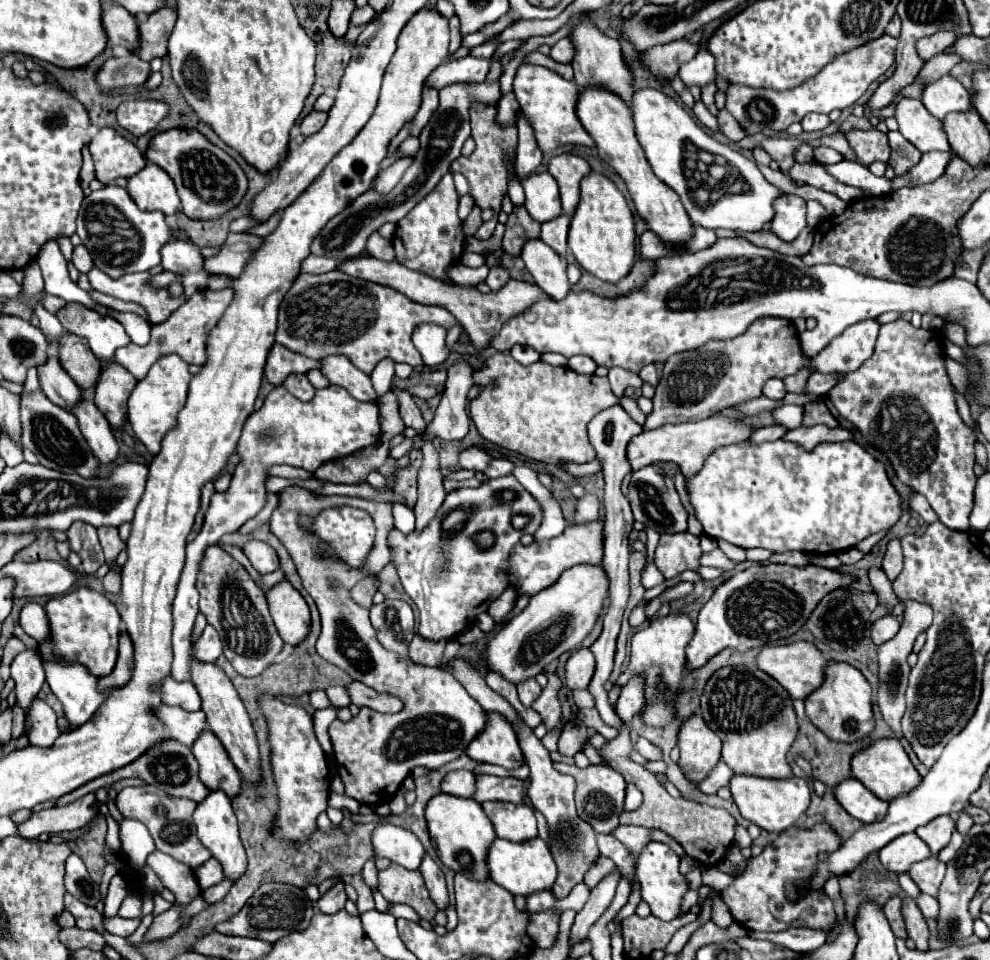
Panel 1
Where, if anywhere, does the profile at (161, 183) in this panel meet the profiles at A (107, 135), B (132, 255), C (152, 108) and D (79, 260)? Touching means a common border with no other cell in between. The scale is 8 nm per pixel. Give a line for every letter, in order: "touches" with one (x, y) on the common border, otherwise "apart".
A: touches (138, 171)
B: touches (144, 209)
C: apart
D: apart

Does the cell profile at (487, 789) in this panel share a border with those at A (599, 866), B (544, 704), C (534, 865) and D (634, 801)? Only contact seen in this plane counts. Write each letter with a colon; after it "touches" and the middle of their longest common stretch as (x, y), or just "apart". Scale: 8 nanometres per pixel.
A: apart
B: apart
C: apart
D: apart

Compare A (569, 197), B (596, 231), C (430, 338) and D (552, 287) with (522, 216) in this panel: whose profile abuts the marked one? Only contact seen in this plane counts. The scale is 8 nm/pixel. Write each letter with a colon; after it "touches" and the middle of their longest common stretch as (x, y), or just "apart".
A: apart
B: apart
C: apart
D: touches (525, 243)

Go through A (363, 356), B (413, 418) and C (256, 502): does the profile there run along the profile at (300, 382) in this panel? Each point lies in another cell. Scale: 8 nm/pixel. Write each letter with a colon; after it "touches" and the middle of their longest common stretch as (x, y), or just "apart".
A: apart
B: apart
C: touches (296, 396)

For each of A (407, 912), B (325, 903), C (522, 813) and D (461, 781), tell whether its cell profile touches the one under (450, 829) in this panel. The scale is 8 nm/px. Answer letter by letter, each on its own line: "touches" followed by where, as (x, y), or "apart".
A: apart
B: apart
C: touches (489, 819)
D: touches (457, 796)

